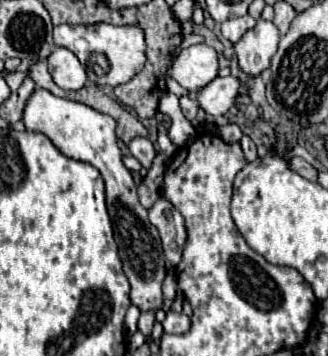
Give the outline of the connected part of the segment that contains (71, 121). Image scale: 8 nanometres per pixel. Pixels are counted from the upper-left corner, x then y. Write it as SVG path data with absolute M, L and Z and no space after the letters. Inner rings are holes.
M36 89L24 109L24 125L30 131L44 133L66 157L94 165L106 185L106 207L112 219L114 239L118 245L124 275L130 281L130 303L144 311L158 311L162 307L162 281L166 275L164 253L158 229L148 221L148 211L140 205L136 183L122 163L122 153L116 139L116 121L110 115L98 113L92 107L62 97L54 97L46 89Z

